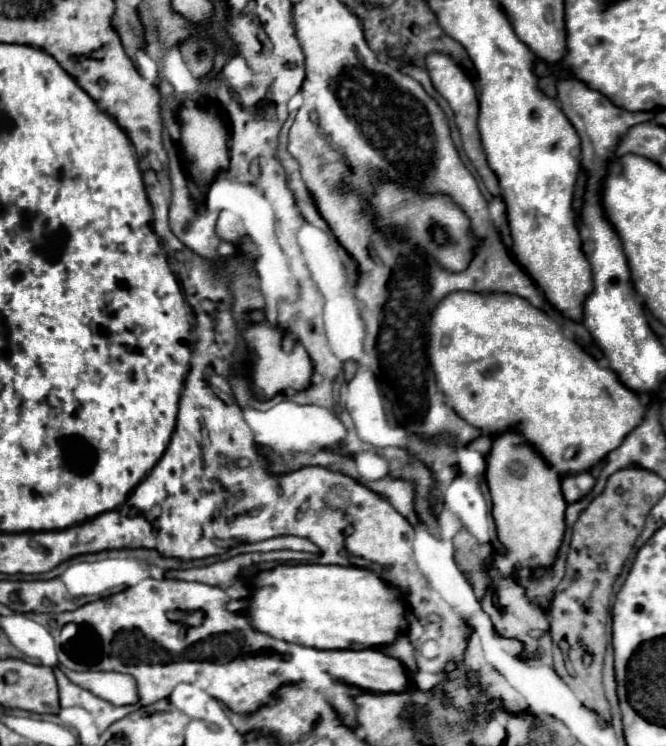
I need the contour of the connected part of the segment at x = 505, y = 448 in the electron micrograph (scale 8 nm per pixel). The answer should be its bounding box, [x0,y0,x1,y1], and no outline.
[486,431,566,577]

